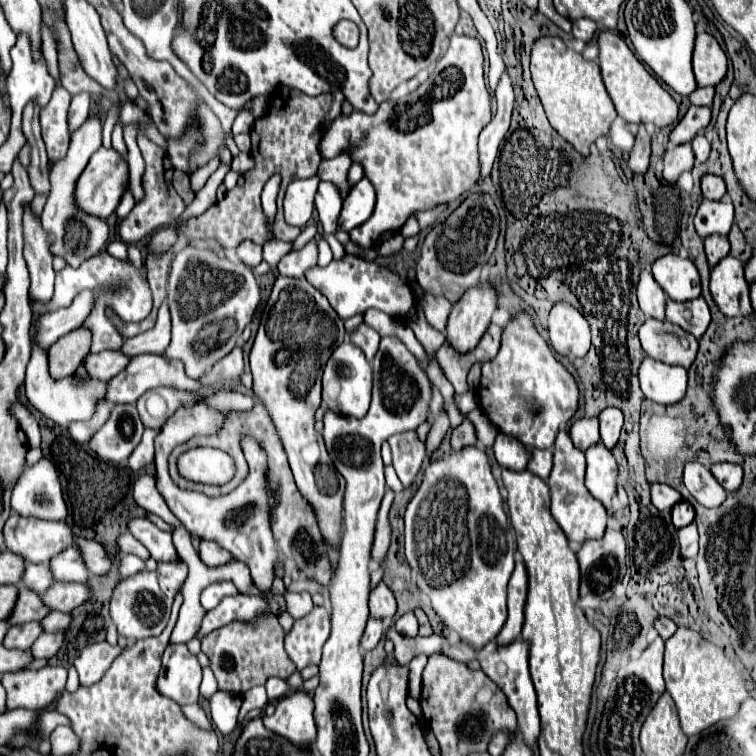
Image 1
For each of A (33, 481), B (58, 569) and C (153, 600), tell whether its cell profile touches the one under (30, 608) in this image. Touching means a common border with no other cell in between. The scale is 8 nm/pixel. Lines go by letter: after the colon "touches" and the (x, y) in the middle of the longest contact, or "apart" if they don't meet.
A: apart
B: apart
C: apart

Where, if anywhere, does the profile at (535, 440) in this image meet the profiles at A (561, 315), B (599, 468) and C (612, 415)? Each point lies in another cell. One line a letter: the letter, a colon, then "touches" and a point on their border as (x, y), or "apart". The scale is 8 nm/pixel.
A: touches (549, 342)
B: apart
C: apart

